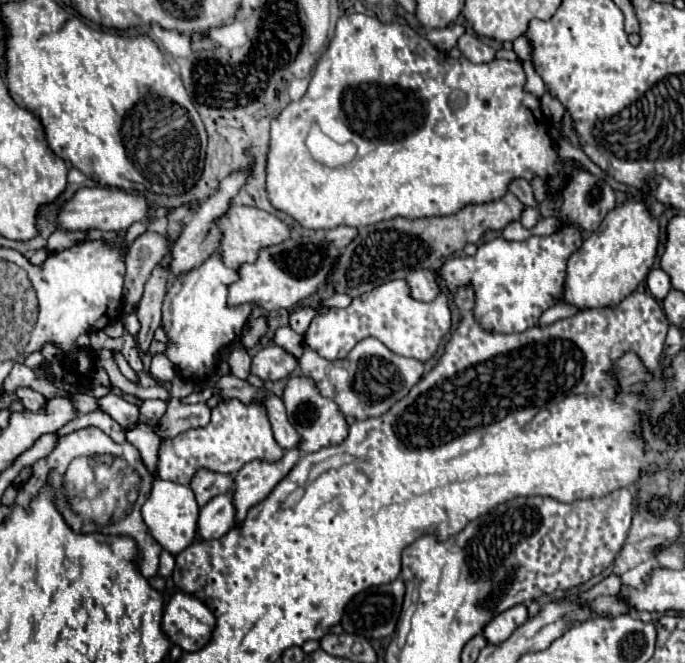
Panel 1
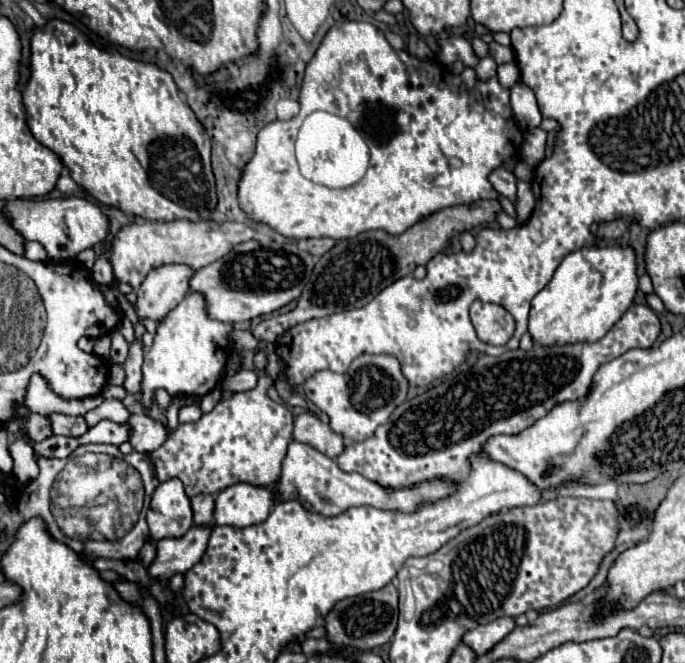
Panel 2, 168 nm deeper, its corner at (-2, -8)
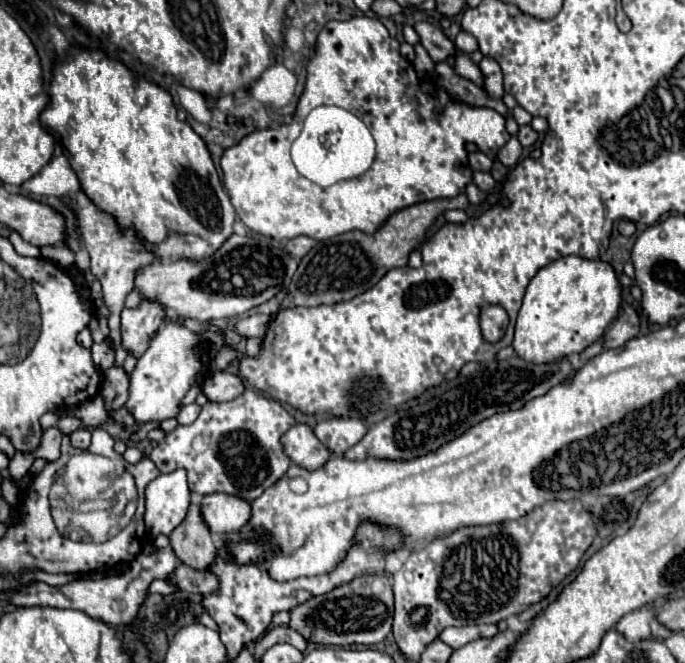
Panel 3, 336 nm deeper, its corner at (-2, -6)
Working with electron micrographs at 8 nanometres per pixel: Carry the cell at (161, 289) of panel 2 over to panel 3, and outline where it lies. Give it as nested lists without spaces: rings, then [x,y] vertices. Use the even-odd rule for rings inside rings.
[[[141,300],[141,306],[135,310],[125,308],[121,312],[121,346],[135,358],[139,358],[157,328],[163,324],[165,310],[151,300]]]

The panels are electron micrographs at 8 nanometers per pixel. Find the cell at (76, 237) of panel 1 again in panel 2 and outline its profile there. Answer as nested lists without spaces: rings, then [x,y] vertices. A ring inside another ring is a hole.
[[[27,242],[25,256],[29,260],[47,260],[47,252],[45,252],[43,244],[39,244],[39,242]]]

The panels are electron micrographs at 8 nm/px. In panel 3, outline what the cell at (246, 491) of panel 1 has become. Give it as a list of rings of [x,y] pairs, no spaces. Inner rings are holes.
[[[207,494],[199,506],[203,522],[209,526],[216,548],[222,545],[220,538],[231,532],[239,532],[251,518],[249,502],[229,494]]]

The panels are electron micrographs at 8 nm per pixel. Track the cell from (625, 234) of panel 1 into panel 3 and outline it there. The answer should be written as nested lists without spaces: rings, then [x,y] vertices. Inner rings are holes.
[[[563,256],[531,278],[515,322],[513,350],[525,362],[555,362],[583,352],[603,336],[621,304],[621,286],[607,262]]]

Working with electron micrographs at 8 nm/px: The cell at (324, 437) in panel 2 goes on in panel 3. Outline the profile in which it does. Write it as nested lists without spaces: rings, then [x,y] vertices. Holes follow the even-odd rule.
[[[297,424],[287,430],[287,434],[281,438],[281,444],[291,462],[303,466],[305,470],[317,470],[331,458],[331,452],[317,440],[307,424]]]

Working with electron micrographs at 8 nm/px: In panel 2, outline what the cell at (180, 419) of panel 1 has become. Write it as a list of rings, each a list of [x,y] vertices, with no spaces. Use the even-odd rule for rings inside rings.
[[[133,414],[127,422],[133,426],[129,440],[137,452],[149,454],[155,448],[159,448],[163,444],[163,440],[167,440],[167,436],[169,436],[169,428],[153,418],[149,418],[147,414],[141,414],[141,416]]]

